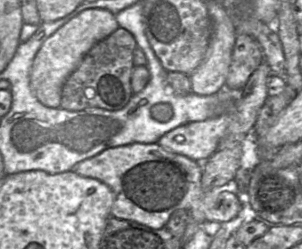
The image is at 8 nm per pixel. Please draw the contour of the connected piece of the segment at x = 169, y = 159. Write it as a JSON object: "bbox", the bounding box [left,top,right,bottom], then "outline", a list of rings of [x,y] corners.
{"bbox":[71,143,243,229],"outline":[[[132,143],[108,148],[79,162],[71,171],[95,178],[110,187],[113,192],[112,217],[135,221],[152,229],[162,228],[178,209],[200,210],[207,221],[220,223],[236,222],[243,213],[240,193],[234,187],[204,191],[201,185],[202,163],[171,152],[158,143]]]}

